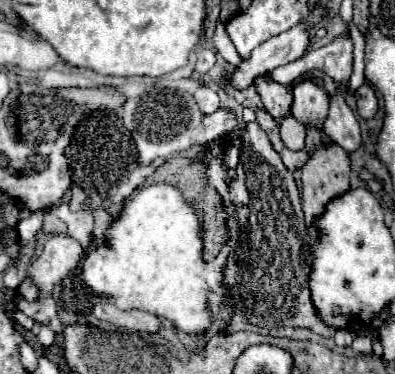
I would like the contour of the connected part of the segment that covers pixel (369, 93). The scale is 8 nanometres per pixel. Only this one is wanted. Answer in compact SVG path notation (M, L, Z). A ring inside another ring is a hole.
M363 84L357 92L357 114L361 118L373 118L377 112L377 96L369 84Z

